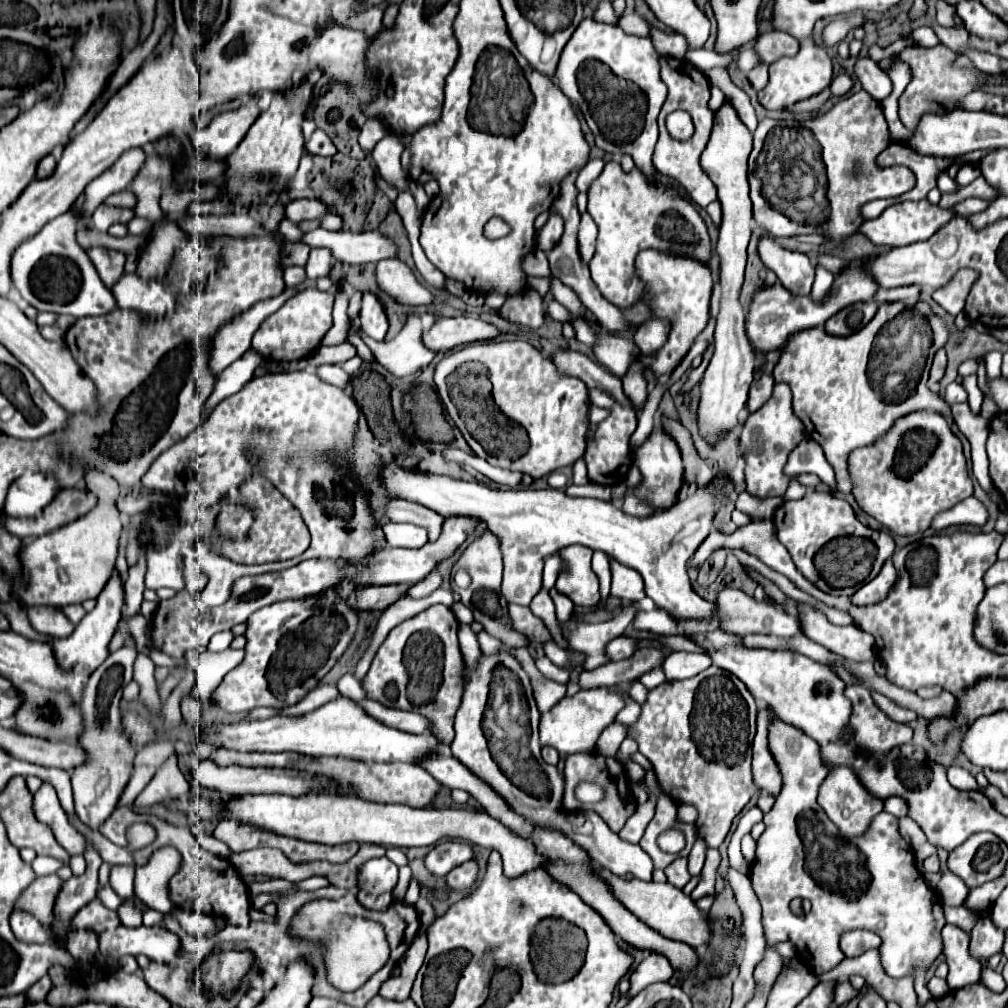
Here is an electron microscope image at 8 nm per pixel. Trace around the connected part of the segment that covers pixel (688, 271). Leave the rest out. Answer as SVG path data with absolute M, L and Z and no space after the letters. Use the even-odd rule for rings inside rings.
M654 249L642 251L636 259L638 273L642 281L648 287L648 305L652 307L652 313L656 317L672 321L672 329L668 335L666 345L654 353L650 369L658 377L666 377L672 373L672 369L680 363L680 359L688 353L692 341L696 335L706 327L710 319L710 293L712 293L712 273L708 267L694 259L684 259L684 257L666 257Z

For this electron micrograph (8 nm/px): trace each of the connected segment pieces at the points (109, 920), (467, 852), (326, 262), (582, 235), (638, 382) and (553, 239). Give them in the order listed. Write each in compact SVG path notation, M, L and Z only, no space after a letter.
M94 899L86 907L82 907L78 911L78 915L72 919L72 929L84 927L84 929L92 929L96 933L102 933L106 929L114 929L118 925L120 925L120 919L118 919L116 911L106 909L98 899Z
M444 841L436 845L428 855L426 855L426 867L430 873L444 877L450 869L462 865L464 861L470 861L474 857L472 845L466 841Z
M310 249L310 259L306 263L306 275L308 279L318 279L318 277L326 277L330 267L332 267L332 253L326 249Z
M584 213L580 219L580 231L578 231L578 253L584 263L588 263L594 255L596 235L598 235L598 227L596 227L594 219L588 213Z
M634 363L634 367L628 371L628 375L622 379L622 383L624 383L624 393L634 403L636 411L642 411L644 403L648 399L646 379L642 375L642 363Z
M550 213L546 225L538 233L538 247L542 251L550 251L558 243L558 239L562 237L562 231L564 231L562 217L558 213Z

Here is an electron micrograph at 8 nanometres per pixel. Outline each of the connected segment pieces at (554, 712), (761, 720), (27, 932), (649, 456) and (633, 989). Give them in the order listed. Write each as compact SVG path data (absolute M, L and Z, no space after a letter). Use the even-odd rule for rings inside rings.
M626 685L626 687L582 689L574 697L560 699L550 711L540 715L540 745L554 747L562 755L592 751L600 733L604 731L604 727L615 721L617 713L626 705L628 697L630 693Z
M770 709L758 711L758 731L756 731L756 737L752 743L752 775L754 775L754 783L758 789L776 797L782 787L782 777L780 777L776 761L772 759L772 755L768 751L766 737L768 737L770 715L772 715Z
M14 909L14 913L10 915L10 927L20 941L26 941L26 943L46 943L48 941L48 933L42 927L42 923L38 923L38 919L34 919L34 915L30 915L28 911Z
M654 423L650 437L634 451L634 463L642 471L642 477L644 477L636 495L642 499L650 499L650 503L654 503L658 507L672 505L680 491L680 485L682 485L684 467L682 467L682 457L680 457L678 445L674 443L674 439L670 439L670 435L666 435L666 431L662 431L662 427L658 427L658 423Z
M650 953L648 957L644 957L638 967L632 971L630 975L630 989L626 991L626 995L620 995L620 999L628 999L634 997L638 991L642 991L644 987L648 987L650 983L656 981L670 981L674 975L668 959L664 955L658 953Z

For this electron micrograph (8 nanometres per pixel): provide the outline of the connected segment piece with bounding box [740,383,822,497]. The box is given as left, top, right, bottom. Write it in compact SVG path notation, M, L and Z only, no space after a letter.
M778 383L774 387L774 395L770 397L770 401L766 405L762 405L758 411L750 413L744 429L742 429L742 437L740 443L748 447L748 455L746 455L746 491L758 497L772 497L772 495L784 495L784 491L788 489L790 481L798 481L802 483L808 491L816 491L816 487L822 483L816 475L796 475L790 477L784 473L784 465L788 461L788 453L805 438L805 428L794 415L792 409L792 393L790 387L786 383Z

